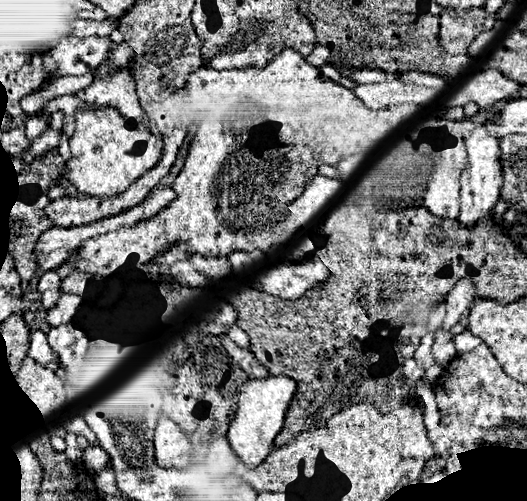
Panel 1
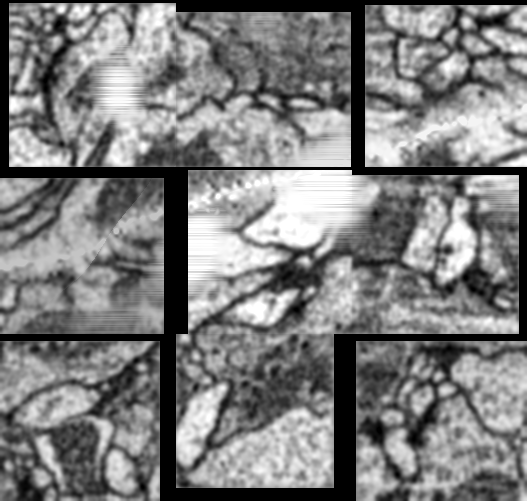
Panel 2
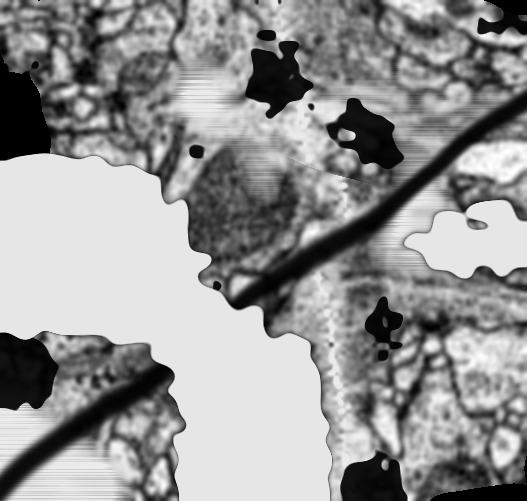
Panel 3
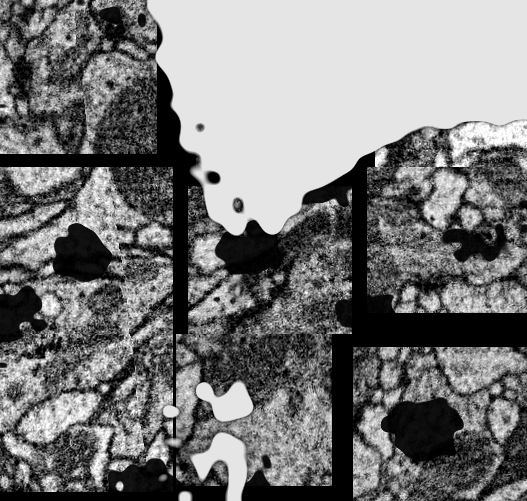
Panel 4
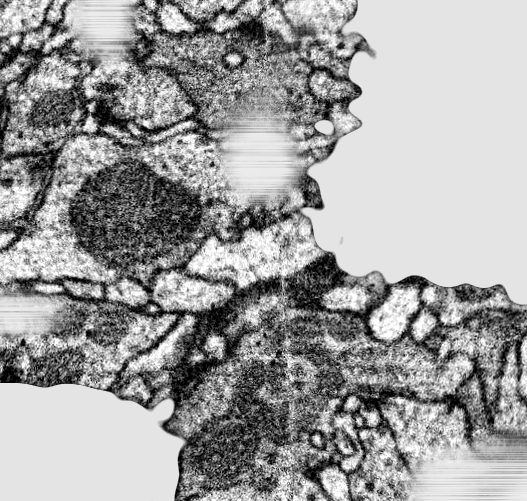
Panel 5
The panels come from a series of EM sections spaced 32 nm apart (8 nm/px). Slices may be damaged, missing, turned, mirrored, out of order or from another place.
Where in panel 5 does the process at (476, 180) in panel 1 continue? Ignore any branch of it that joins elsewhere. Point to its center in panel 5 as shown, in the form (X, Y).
(389, 321)

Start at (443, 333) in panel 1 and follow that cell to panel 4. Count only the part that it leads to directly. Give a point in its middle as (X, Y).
(392, 375)

